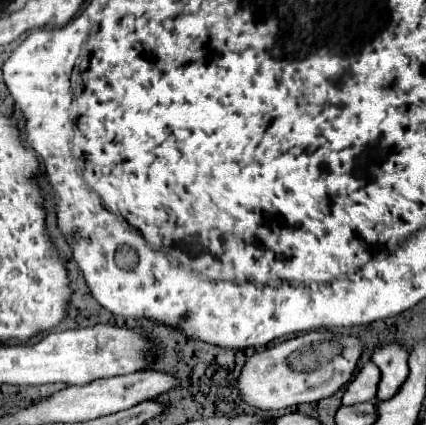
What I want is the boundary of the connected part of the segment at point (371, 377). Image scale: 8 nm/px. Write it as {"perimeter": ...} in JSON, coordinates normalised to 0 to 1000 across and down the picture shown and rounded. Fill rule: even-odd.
{"perimeter":[[[864,849],[845,878],[822,896],[822,906],[808,920],[803,934],[803,953],[831,953],[831,948],[854,948],[883,934],[883,915],[887,915],[887,896],[892,896],[892,873],[887,864]]]}

